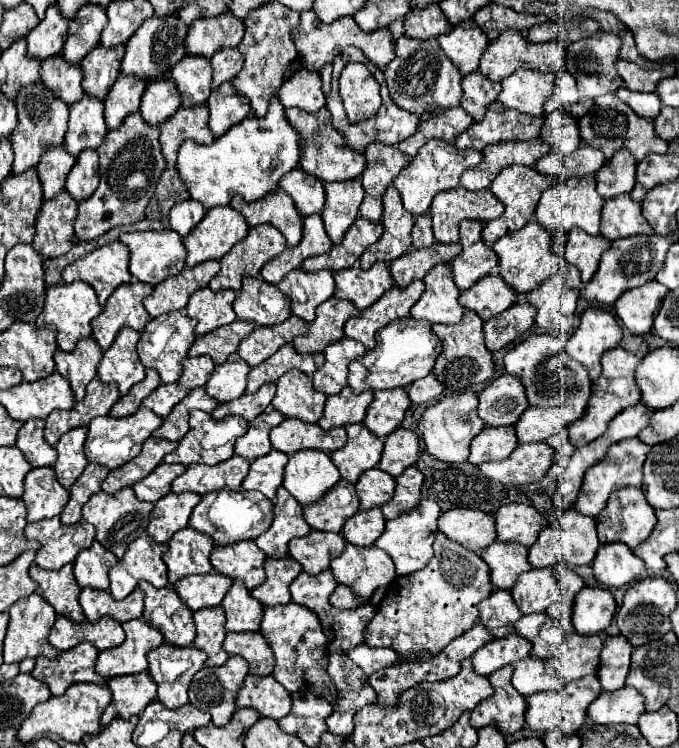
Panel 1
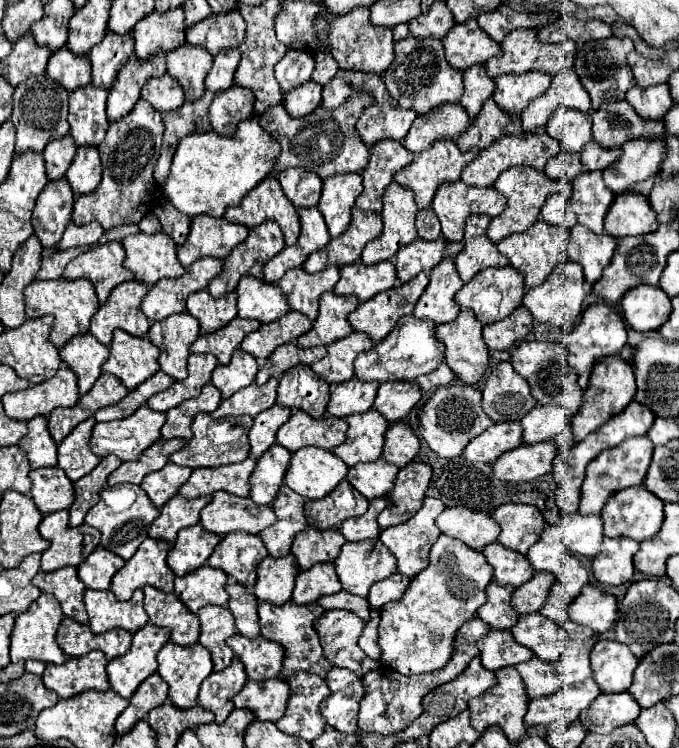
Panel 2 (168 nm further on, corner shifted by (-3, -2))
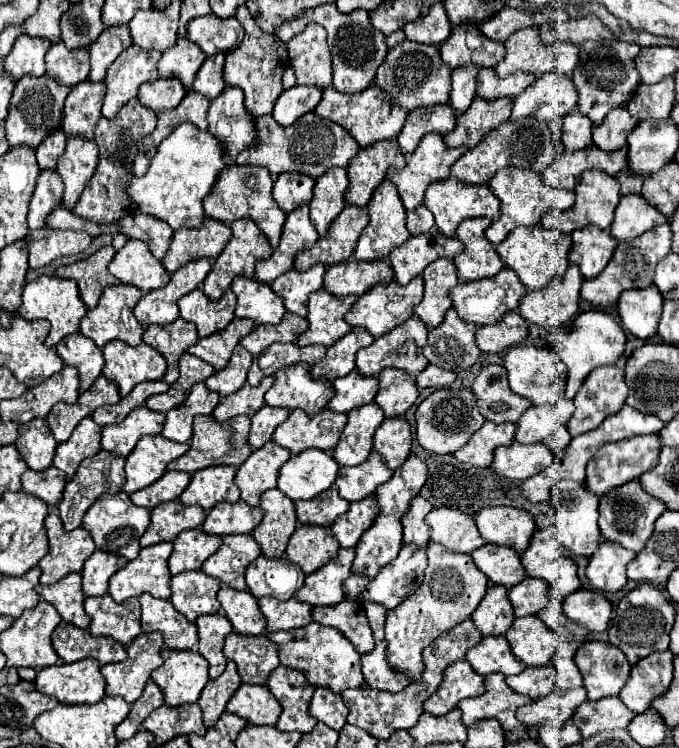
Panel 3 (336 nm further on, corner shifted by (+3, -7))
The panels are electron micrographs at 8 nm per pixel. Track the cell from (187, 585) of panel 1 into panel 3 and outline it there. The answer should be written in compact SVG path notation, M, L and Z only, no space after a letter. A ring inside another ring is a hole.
M184 571L170 579L172 605L188 621L196 621L200 615L214 615L220 611L216 593L220 581L204 571Z

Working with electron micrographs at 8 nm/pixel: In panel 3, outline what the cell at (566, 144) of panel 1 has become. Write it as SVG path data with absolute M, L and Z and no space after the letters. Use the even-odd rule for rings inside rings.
M572 109L562 119L562 145L564 151L580 151L592 145L592 121L578 109Z

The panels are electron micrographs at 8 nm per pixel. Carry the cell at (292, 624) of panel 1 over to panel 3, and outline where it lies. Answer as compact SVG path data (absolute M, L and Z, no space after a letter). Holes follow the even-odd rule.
M274 597L258 599L262 615L268 619L266 633L274 633L278 629L298 629L310 625L312 621L312 605L302 603L298 599L278 601Z

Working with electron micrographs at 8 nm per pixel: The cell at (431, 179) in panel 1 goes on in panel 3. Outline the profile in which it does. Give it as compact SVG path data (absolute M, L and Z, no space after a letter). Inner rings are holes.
M428 133L426 137L420 139L420 143L418 143L418 147L414 149L410 161L408 161L402 169L390 167L390 169L386 171L386 177L398 187L398 193L400 193L400 197L402 197L404 207L406 207L406 209L414 209L414 207L422 205L426 187L428 187L430 183L434 183L434 181L448 179L448 177L450 177L450 167L452 167L452 163L458 161L466 151L468 151L468 147L454 147L454 149L450 149L450 147L444 143L444 139L442 139L440 133Z

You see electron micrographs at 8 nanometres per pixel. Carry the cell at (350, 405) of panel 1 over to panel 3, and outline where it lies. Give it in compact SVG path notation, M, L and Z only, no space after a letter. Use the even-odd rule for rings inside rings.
M354 369L346 377L338 377L334 381L334 389L336 389L336 395L328 403L328 409L336 413L348 413L354 407L374 401L378 391L378 379L374 375L366 377Z

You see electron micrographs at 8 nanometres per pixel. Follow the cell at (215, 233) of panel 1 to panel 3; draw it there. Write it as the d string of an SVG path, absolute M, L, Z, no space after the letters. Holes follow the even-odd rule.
M206 217L200 229L180 229L178 233L174 233L170 241L170 249L166 251L162 263L166 271L172 275L190 259L198 259L198 257L216 259L226 247L226 243L230 241L230 237L232 231L226 223Z

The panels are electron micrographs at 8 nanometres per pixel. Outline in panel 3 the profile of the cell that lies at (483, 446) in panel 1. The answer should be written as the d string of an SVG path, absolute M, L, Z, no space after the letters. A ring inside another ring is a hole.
M484 421L484 425L470 437L470 441L454 453L454 457L468 465L488 467L492 463L494 449L500 445L510 445L514 441L514 433L514 423L496 425L492 421Z

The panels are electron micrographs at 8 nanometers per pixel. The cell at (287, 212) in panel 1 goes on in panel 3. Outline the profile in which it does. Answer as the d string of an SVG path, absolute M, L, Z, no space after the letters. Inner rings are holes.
M230 165L230 167L226 167L226 169L222 169L218 173L218 179L216 179L210 195L204 197L202 205L204 205L204 211L206 211L208 217L214 217L214 219L218 219L218 221L222 221L226 225L236 221L236 219L250 217L260 227L260 231L264 231L270 245L276 247L278 241L280 241L280 233L282 233L286 213L276 205L270 191L272 191L272 177L270 177L270 173L266 169L252 167L252 165ZM248 175L254 175L256 180L252 176L248 177ZM244 179L246 185L244 185ZM255 188L256 191L252 191Z

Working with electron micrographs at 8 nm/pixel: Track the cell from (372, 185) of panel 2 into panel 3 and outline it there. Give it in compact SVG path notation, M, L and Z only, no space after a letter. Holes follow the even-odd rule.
M396 139L378 141L370 147L360 149L360 153L352 157L350 165L346 167L350 185L346 189L344 199L352 205L366 207L378 183L382 183L382 179L386 177L386 169L388 167L400 169L404 165L406 165L406 159Z

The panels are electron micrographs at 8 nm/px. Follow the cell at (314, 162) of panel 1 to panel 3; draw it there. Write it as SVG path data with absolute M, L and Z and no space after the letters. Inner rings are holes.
M306 113L290 127L282 127L272 119L272 115L264 115L256 119L256 127L260 141L254 147L244 149L236 157L236 163L266 167L272 177L280 175L282 171L300 171L316 179L326 173L326 169L348 167L350 159L360 151L358 143L344 127L330 123L328 119L322 119L314 113Z

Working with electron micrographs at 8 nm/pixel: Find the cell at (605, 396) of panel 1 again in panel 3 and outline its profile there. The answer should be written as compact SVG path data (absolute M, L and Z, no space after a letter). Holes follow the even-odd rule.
M604 365L604 367L594 369L586 377L586 381L584 381L578 397L574 397L576 411L574 411L572 419L568 421L570 435L576 437L576 435L582 435L582 433L588 433L588 431L596 429L606 417L610 417L610 415L614 415L616 411L622 409L626 397L628 397L628 387L624 383L624 371L620 367L616 367L616 365Z

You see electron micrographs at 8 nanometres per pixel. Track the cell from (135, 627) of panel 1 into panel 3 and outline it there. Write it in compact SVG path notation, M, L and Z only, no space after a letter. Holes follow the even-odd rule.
M140 633L128 647L128 659L124 663L110 663L102 667L106 679L106 695L122 697L128 703L140 699L150 673L164 661L160 657L164 641L160 633Z

